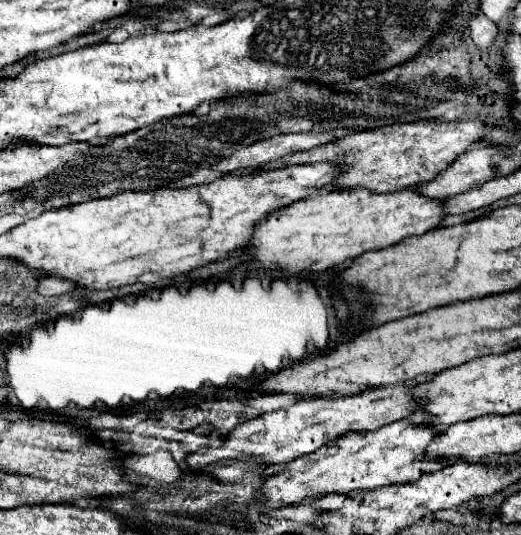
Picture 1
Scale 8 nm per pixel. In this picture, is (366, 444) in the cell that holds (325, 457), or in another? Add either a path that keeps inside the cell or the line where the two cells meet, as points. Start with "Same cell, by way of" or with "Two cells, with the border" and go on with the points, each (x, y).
Same cell, by way of (329, 460), (342, 455), (347, 446)

